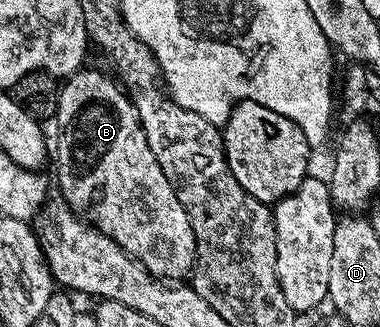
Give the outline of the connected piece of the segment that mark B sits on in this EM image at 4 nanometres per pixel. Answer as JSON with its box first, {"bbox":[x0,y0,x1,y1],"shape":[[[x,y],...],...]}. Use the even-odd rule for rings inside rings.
{"bbox":[54,69,196,281],"shape":[[[81,69],[76,74],[67,76],[58,91],[54,122],[56,122],[56,127],[60,132],[56,135],[56,147],[54,143],[54,159],[56,155],[56,183],[60,186],[60,191],[58,191],[59,198],[68,202],[69,209],[75,211],[81,219],[97,227],[106,237],[113,239],[131,259],[137,259],[152,275],[157,275],[159,279],[167,279],[169,281],[183,280],[185,277],[191,276],[196,265],[196,238],[194,237],[194,229],[190,225],[188,211],[182,205],[182,201],[178,201],[178,197],[174,193],[166,173],[162,173],[162,165],[158,165],[158,161],[146,141],[146,133],[142,129],[140,118],[136,115],[133,100],[129,96],[127,99],[119,91],[121,88],[115,78],[112,78],[113,80],[107,79],[100,71],[88,70]]]}

